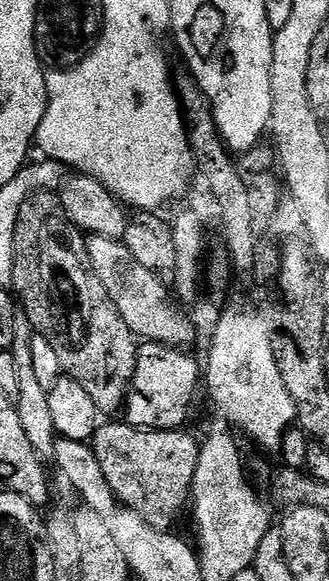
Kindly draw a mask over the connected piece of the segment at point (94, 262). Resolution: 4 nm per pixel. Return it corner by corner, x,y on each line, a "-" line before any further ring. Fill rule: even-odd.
92,235
86,240
85,250
91,271
97,281
101,281
105,293
109,293
113,305
117,305
117,313
125,317
125,325
129,325
132,335
166,347
190,348
195,339
195,327
175,308
176,300
160,276
139,264
120,240

